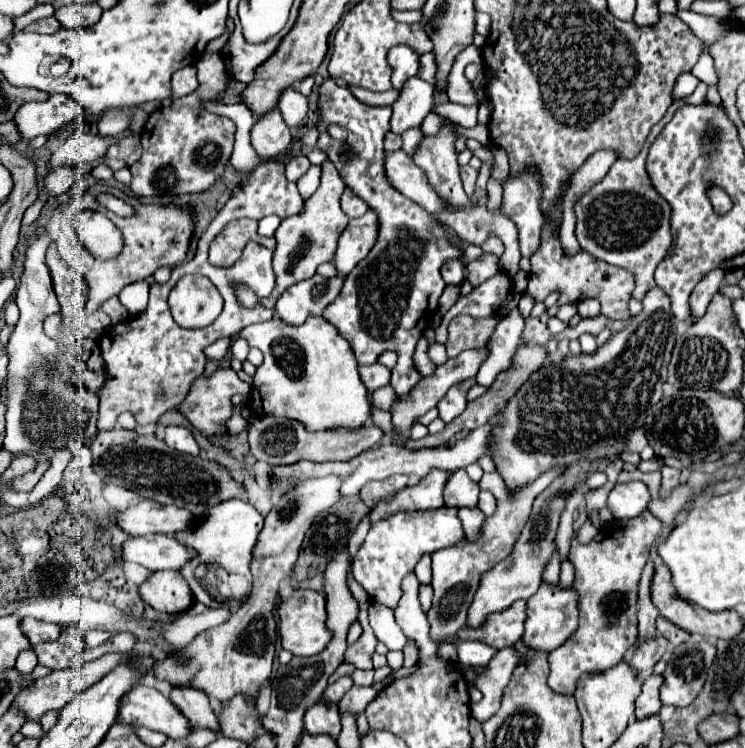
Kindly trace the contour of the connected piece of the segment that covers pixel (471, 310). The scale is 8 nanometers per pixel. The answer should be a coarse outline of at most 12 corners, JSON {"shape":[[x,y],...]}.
{"shape":[[499,272],[469,296],[461,296],[435,330],[445,344],[447,326],[459,314],[477,320],[493,316],[511,290]]}

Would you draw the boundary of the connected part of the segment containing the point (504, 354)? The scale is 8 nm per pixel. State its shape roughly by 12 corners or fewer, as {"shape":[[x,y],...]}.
{"shape":[[513,308],[489,338],[477,384],[491,386],[511,364],[525,318]]}

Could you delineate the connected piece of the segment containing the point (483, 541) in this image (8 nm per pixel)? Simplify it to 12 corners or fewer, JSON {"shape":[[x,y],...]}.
{"shape":[[551,468],[517,492],[497,472],[479,486],[497,498],[475,542],[433,552],[433,642],[467,622],[483,572],[511,554]]}

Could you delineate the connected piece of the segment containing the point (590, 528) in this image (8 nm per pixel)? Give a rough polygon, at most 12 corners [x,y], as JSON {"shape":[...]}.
{"shape":[[591,520],[583,524],[577,534],[581,544],[587,544],[595,538],[599,530]]}

